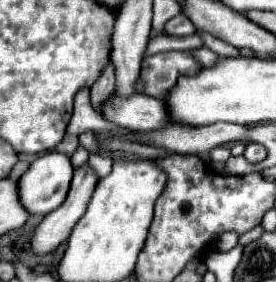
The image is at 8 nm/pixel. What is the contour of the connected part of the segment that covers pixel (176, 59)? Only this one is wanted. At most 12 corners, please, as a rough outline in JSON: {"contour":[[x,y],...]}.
{"contour":[[189,52],[147,56],[145,94],[165,98],[181,74],[201,66]]}

